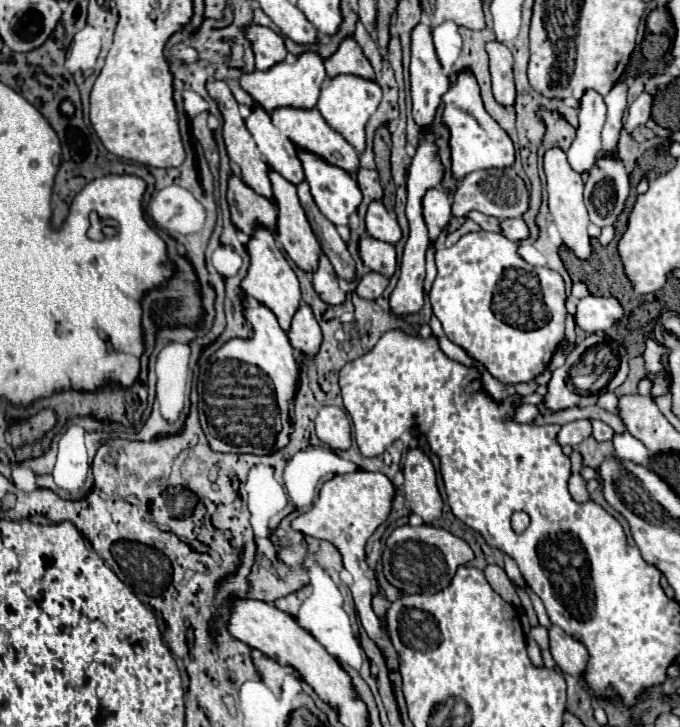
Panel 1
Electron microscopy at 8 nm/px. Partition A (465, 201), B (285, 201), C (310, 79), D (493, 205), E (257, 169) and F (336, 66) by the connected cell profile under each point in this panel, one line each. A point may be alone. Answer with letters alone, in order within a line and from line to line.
A D
B
C
E
F

